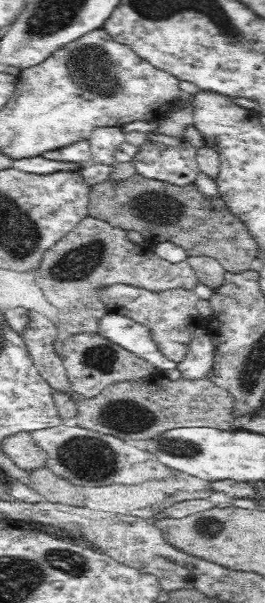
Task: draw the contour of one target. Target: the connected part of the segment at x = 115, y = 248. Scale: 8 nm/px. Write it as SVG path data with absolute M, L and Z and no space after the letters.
M90 215L77 222L69 233L48 247L39 266L32 273L33 283L41 289L45 301L57 309L57 325L63 327L68 334L94 332L98 329L100 319L108 313L100 294L109 286L119 283L162 292L169 288L192 290L199 282L195 272L185 261L165 261L155 252L131 242L127 238L127 231Z

